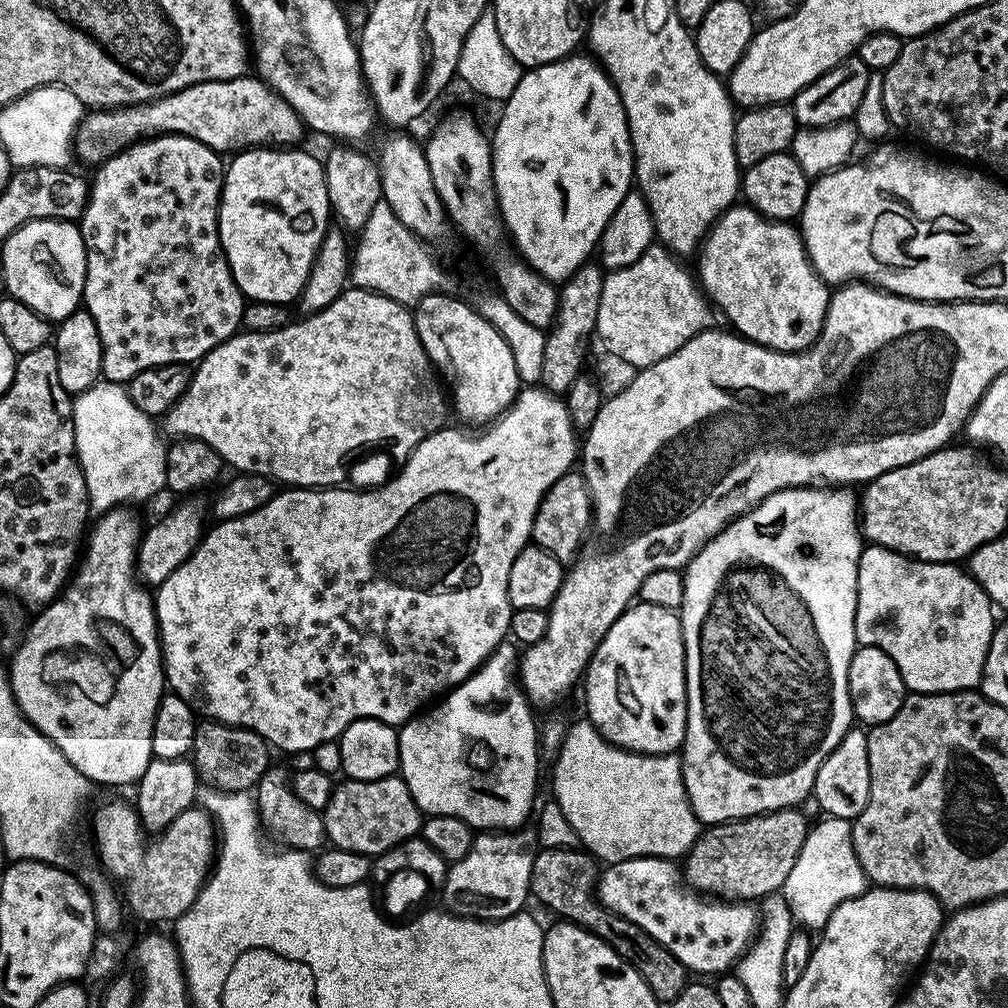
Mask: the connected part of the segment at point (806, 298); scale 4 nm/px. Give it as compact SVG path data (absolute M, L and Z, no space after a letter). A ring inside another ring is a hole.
M733 206L727 208L708 230L704 243L698 249L698 257L700 256L700 276L698 272L698 284L702 289L705 297L717 309L718 307L724 311L724 316L729 320L731 327L735 329L739 335L745 340L754 340L757 344L763 344L778 352L803 352L812 347L816 343L816 339L820 336L820 331L824 325L826 318L826 310L828 309L828 301L830 299L829 285L821 280L818 273L812 269L812 261L808 258L808 251L804 249L804 237L800 234L799 227L793 226L788 222L779 220L769 220L768 217L760 215L755 208L751 206Z

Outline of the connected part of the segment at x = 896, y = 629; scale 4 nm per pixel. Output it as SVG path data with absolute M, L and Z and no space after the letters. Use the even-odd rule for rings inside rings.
M869 543L860 554L860 569L858 570L858 606L856 607L856 639L863 647L881 648L898 666L904 679L905 689L913 692L959 692L972 690L980 683L984 675L984 663L988 657L988 647L998 620L992 617L994 605L990 597L982 590L982 586L959 563L936 564L933 561L913 559L908 555L896 552L894 549Z

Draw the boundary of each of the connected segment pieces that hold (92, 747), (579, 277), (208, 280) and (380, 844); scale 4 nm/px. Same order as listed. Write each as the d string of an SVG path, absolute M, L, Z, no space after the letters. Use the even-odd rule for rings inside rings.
M132 510L105 512L96 525L91 525L86 536L88 561L80 573L75 573L76 585L65 587L33 624L31 621L26 635L10 656L12 698L20 707L20 713L43 736L50 738L93 785L132 786L146 774L146 766L150 766L154 758L151 734L155 714L166 692L154 600L147 587L136 585L134 575L142 527L135 514L128 511Z
M589 262L563 281L558 288L556 319L547 329L544 341L546 351L542 354L542 374L539 387L553 394L567 394L570 386L582 374L584 364L584 339L595 333L598 322L598 302L602 302L602 282L606 275L599 263Z
M161 134L136 141L122 153L123 158L113 159L99 169L100 172L90 184L88 205L84 215L78 221L78 227L84 239L86 250L86 282L84 283L83 307L94 318L102 342L102 376L108 382L127 382L147 368L163 364L187 364L198 362L207 352L214 350L221 342L235 336L244 318L246 297L234 282L232 271L220 245L218 214L220 213L220 195L224 189L225 161L210 146L198 142L189 136Z
M393 774L377 780L360 781L345 779L345 784L336 788L328 800L328 809L323 809L327 843L333 848L354 850L373 858L401 844L411 836L422 832L422 813L414 802L404 777Z

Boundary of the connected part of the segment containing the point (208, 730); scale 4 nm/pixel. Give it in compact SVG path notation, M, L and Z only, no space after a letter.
M204 722L196 729L196 742L191 755L197 773L205 785L222 792L248 792L259 784L264 771L270 766L270 745L267 740L248 728L231 724Z

